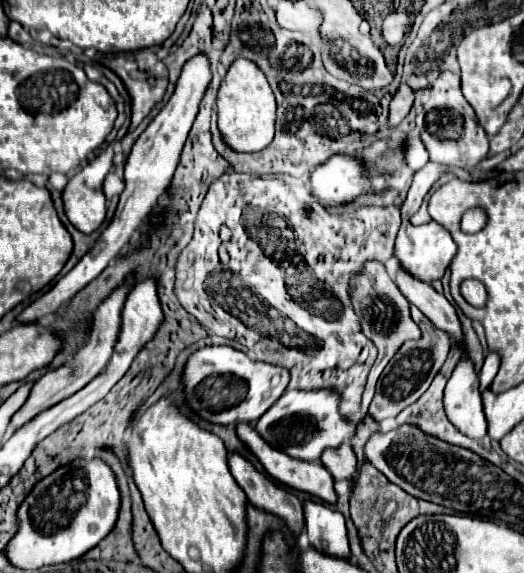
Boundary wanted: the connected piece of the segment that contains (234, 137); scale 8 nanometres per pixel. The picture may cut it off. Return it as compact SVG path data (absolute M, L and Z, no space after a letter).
M238 57L230 65L226 77L220 83L216 105L218 105L218 129L224 141L234 151L254 153L262 151L272 143L274 121L276 121L276 99L268 85L266 75L262 75L262 69L256 63Z

